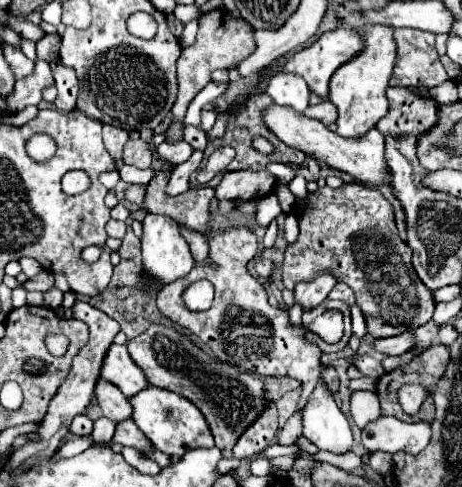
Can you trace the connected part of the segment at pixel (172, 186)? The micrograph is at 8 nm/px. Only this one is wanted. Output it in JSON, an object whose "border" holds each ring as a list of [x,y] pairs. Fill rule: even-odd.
{"border":[[[195,151],[185,163],[179,163],[175,167],[175,171],[171,173],[171,177],[169,177],[169,183],[165,187],[165,193],[167,195],[181,195],[181,193],[185,193],[189,189],[189,175],[193,171],[197,171],[201,159],[203,159],[203,155],[199,151]]]}

